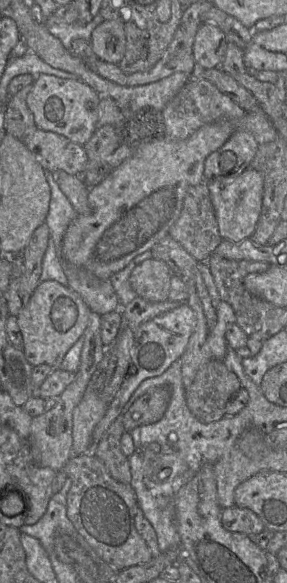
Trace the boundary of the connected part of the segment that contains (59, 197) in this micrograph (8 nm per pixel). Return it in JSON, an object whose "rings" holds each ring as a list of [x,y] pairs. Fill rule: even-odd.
{"rings":[[[46,171],[45,176],[51,189],[49,211],[45,222],[49,227],[50,237],[60,254],[64,233],[78,214],[66,195],[61,191],[53,173]]]}

